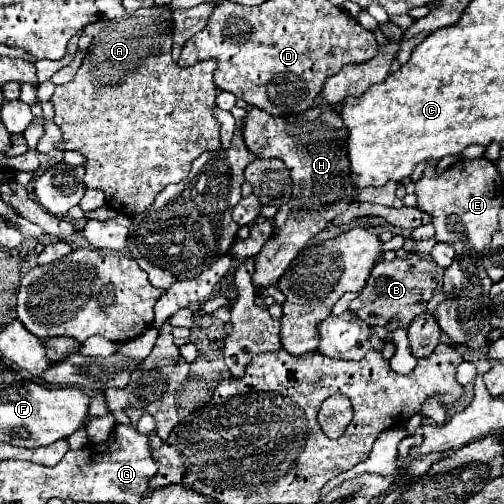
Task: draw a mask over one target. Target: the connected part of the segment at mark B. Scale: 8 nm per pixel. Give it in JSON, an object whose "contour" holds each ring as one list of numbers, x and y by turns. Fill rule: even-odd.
{"contour":[[410,253,408,257,396,257,394,261,378,263,360,295,350,303,350,311,354,311,364,323,372,327,386,327,394,331,398,327,408,327,412,319,424,313,428,299,434,295,438,287,438,265,432,259,424,259,418,253]]}

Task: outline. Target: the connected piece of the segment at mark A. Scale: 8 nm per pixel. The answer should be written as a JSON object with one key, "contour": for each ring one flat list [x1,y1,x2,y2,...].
{"contour":[[150,7,130,17,110,21,110,25,94,37,74,81,56,87,52,95,56,109,54,123,58,123,62,131,58,149,78,151,86,157,86,187,102,189,108,205,116,213,144,213,166,185,180,183,188,175,196,157,220,149,220,123,212,113,216,105,214,71,217,63,206,60,194,67,178,67,170,55,170,15,172,11,168,7]]}

